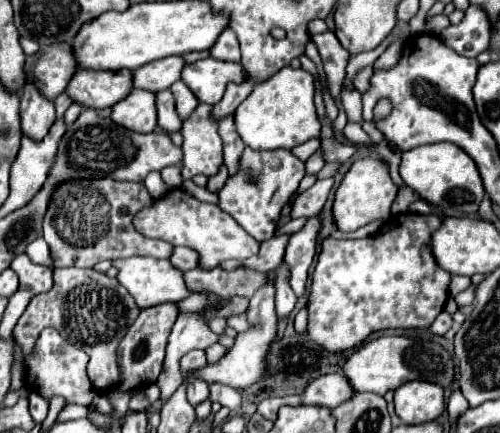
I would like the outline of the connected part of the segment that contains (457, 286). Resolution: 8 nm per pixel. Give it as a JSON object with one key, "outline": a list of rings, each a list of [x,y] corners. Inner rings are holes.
{"outline":[[[451,277],[451,283],[449,283],[449,297],[455,297],[457,293],[469,289],[471,281],[469,277]]]}

